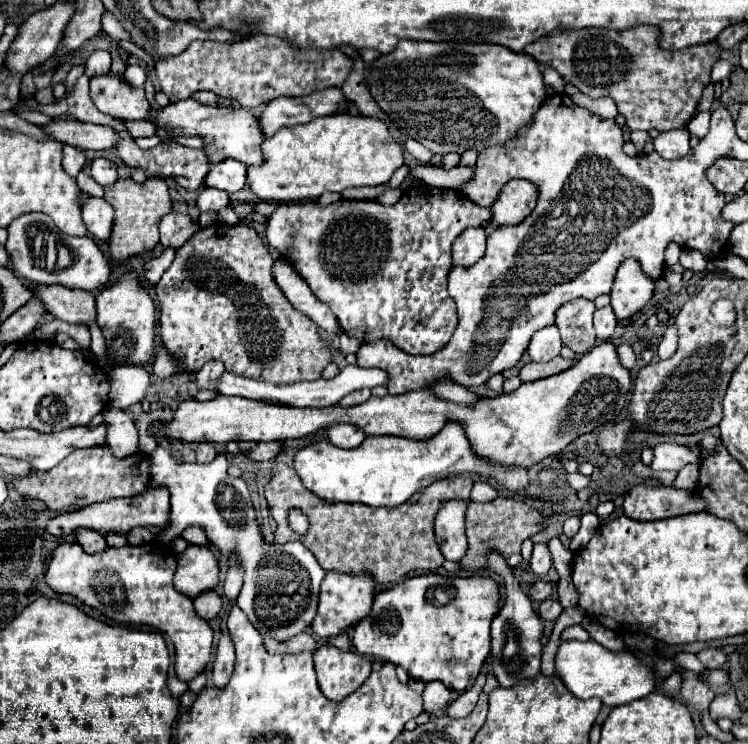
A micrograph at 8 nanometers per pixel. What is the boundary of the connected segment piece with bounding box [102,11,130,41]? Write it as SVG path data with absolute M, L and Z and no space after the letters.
M108 11L104 13L104 16L102 18L102 29L115 41L130 41L129 31L124 29L123 26L117 21L115 16Z

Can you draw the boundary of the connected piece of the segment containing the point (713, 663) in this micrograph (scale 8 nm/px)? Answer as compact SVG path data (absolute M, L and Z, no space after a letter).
M706 648L702 652L698 652L698 658L700 662L706 666L706 668L722 668L726 664L726 652L722 648Z

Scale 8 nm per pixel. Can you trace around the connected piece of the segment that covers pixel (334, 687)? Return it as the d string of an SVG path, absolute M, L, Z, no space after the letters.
M324 644L314 652L314 666L320 690L334 702L344 700L358 690L372 672L372 664L366 656L342 652L330 644Z

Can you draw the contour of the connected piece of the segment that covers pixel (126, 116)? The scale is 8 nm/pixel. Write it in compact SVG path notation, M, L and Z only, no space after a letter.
M102 74L90 78L90 98L100 112L120 120L150 120L150 102L144 88L128 84L122 76Z

